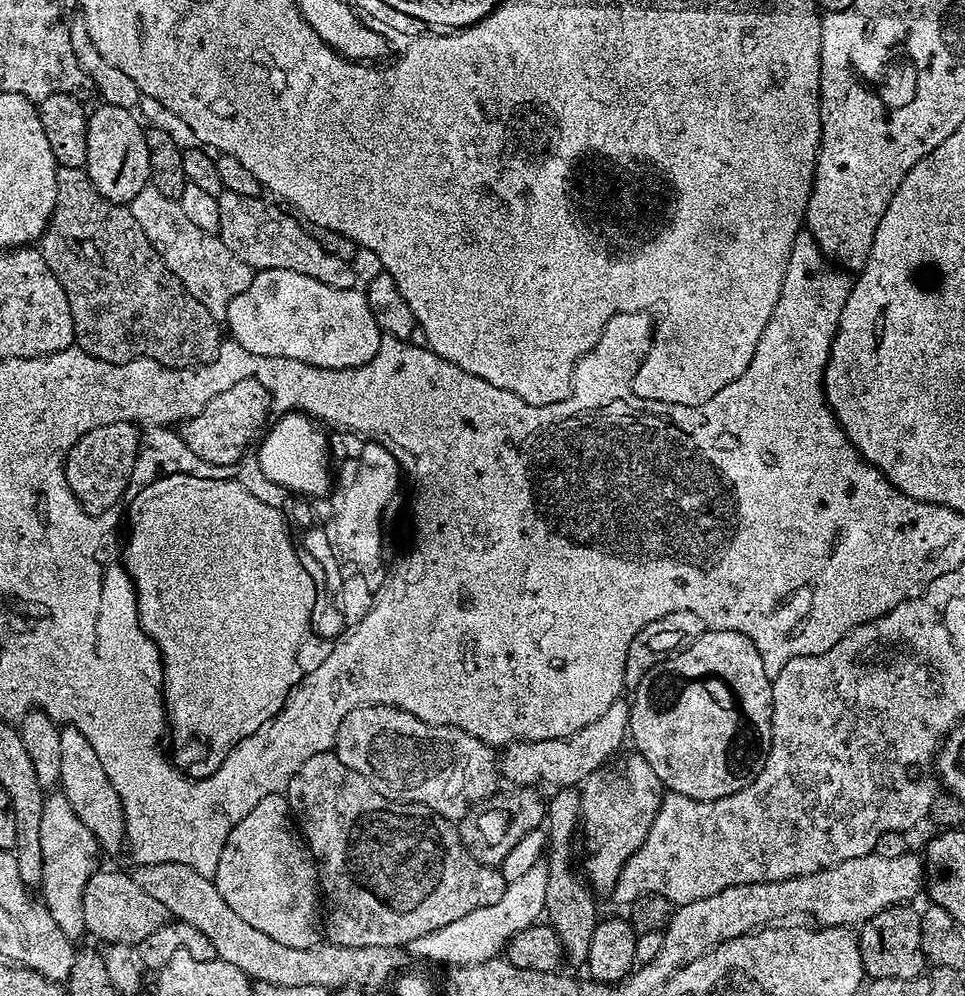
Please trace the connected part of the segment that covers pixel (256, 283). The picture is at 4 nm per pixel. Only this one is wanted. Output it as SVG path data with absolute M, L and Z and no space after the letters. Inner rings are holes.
M261 268L250 286L228 307L226 328L250 354L306 362L315 368L351 370L368 364L378 354L382 335L370 310L367 295L359 287L335 288L306 278L298 270Z

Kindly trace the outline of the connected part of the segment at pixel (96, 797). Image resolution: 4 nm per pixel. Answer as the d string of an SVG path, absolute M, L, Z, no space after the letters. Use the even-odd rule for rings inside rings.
M71 726L60 729L62 738L62 764L59 787L82 822L90 826L105 853L116 852L126 844L126 829L124 827L124 804L120 795L114 790L110 778L106 774L106 766L102 766L102 758L94 751L94 746L79 730Z

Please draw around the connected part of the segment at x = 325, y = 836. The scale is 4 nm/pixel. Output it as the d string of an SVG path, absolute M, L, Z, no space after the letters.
M335 751L323 752L310 758L292 779L287 790L288 804L292 807L293 817L302 833L308 849L316 860L316 870L320 877L323 899L326 901L326 940L329 944L365 948L366 946L382 946L383 948L403 949L410 942L422 938L422 934L434 934L434 930L442 930L442 926L450 926L457 918L470 914L470 910L478 910L480 906L494 906L502 898L509 881L504 879L499 867L478 862L470 854L460 837L460 829L453 821L442 814L430 810L421 804L406 804L402 800L386 798L374 787L371 780L362 778L358 770L350 770L346 762L336 757Z

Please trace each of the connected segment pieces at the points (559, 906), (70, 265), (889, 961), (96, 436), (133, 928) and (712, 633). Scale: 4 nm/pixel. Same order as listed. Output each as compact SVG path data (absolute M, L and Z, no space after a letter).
M575 787L561 788L551 793L546 804L546 831L550 851L546 856L548 882L546 886L546 916L560 936L567 953L567 963L587 965L592 935L598 923L596 900L589 881L572 865L572 839L577 839L582 824L581 793Z
M57 167L54 210L52 211L52 217L48 220L43 236L38 241L38 250L42 254L46 266L50 266L54 278L58 278L58 282L66 290L66 298L70 302L70 314L74 318L74 334L76 335L74 344L75 347L81 348L86 354L111 364L125 364L135 360L153 360L167 368L210 366L218 358L222 339L222 333L220 333L220 328L222 332L221 321L213 318L210 310L206 310L206 306L202 306L202 302L198 302L198 298L191 296L182 286L180 279L166 266L166 262L162 262L162 258L158 254L158 250L154 250L150 238L146 238L146 234L142 234L142 226L138 226L131 207L115 204L106 198L102 198L102 194L96 192L96 188L90 182L88 173L84 168Z
M908 904L882 910L863 925L860 950L867 975L872 978L918 978L924 976L930 961L924 951L924 917Z
M133 424L98 426L82 434L82 438L78 438L76 445L68 452L68 459L64 462L66 482L80 507L90 515L100 516L122 498L142 447L140 432L141 429Z
M96 872L86 882L86 890L82 898L82 910L84 911L84 927L89 933L93 932L98 939L104 940L105 945L131 944L139 946L143 944L150 934L154 934L165 924L170 917L166 906L158 902L158 898L150 898L138 882L132 880L131 875L124 872Z
M729 628L705 630L689 648L672 653L668 659L660 661L652 669L646 683L643 685L643 688L645 687L644 693L637 698L636 704L634 700L630 708L630 736L631 739L636 739L635 751L650 761L652 769L658 773L661 784L669 793L677 792L686 798L694 798L695 800L717 800L718 798L726 798L730 794L738 794L738 790L750 786L754 782L754 778L758 778L758 774L762 774L762 770L766 766L766 758L772 749L773 677L770 672L768 676L768 671L770 671L770 668L766 663L766 657L762 649L746 633L735 632Z

